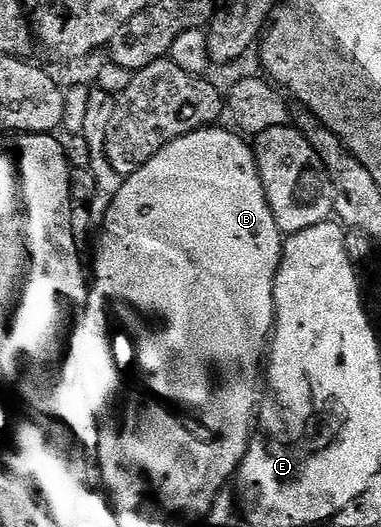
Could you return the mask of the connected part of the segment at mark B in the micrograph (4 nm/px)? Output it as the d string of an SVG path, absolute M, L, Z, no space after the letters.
M221 127L201 128L198 132L192 132L171 142L163 150L159 150L155 158L141 165L139 171L132 172L130 176L122 179L121 189L104 209L105 229L101 232L101 245L97 248L97 261L94 262L93 268L91 264L91 292L97 298L117 300L117 312L121 312L121 316L129 320L129 328L137 332L141 364L145 364L145 372L149 372L149 380L153 380L153 388L157 388L157 392L165 392L165 396L173 396L173 400L185 400L185 404L193 404L193 408L197 408L197 412L201 412L201 416L209 420L209 430L249 430L249 412L259 412L257 371L260 368L262 371L263 353L275 328L273 287L277 285L277 271L281 268L283 233L275 222L275 214L267 200L265 187L261 184L257 157L250 141L236 131L228 132Z

